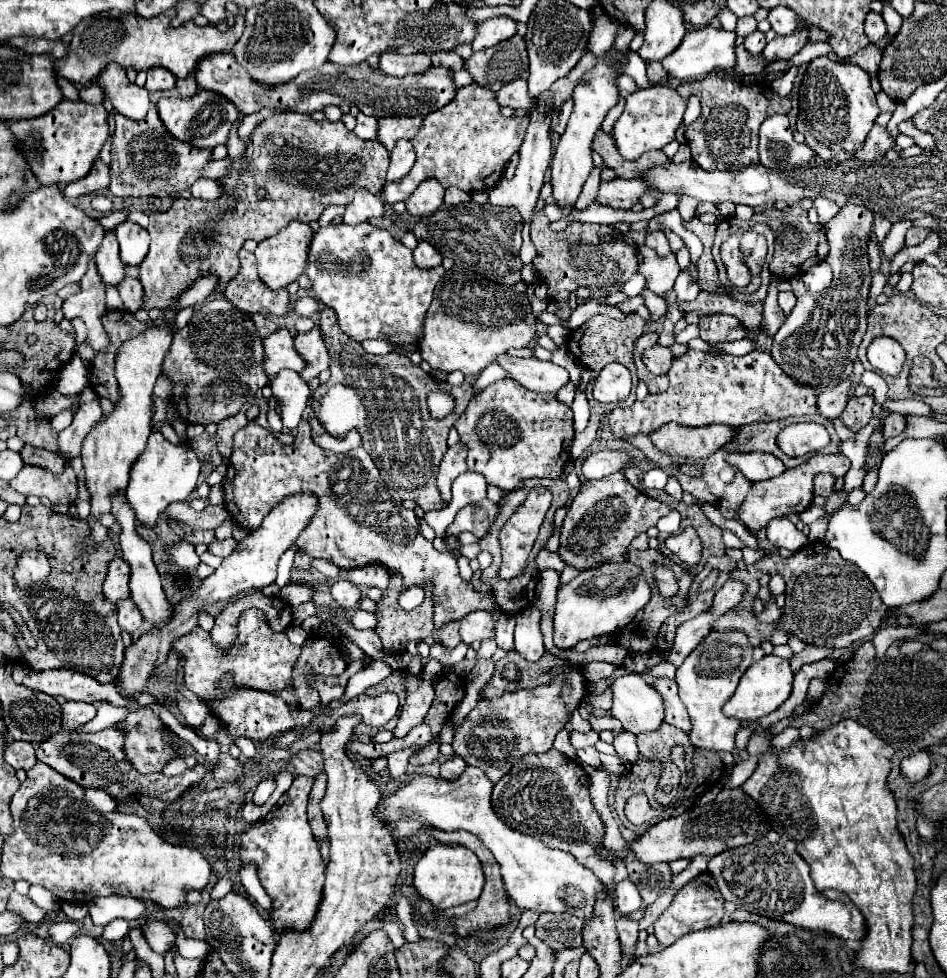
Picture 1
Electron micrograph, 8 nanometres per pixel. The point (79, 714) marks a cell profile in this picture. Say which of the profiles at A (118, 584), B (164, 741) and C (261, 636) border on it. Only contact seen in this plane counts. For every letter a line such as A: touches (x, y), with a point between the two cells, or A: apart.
A: apart
B: apart
C: apart

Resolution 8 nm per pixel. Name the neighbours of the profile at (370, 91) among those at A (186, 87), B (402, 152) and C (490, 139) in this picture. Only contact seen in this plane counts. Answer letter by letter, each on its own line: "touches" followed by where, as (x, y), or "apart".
A: touches (196, 82)
B: apart
C: touches (442, 107)

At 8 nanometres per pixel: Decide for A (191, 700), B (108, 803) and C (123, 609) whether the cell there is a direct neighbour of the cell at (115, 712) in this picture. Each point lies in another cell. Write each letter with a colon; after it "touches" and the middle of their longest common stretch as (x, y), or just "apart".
A: apart
B: apart
C: apart

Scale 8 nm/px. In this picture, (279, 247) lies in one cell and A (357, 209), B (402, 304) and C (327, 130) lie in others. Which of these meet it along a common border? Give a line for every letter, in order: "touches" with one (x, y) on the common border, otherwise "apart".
A: apart
B: touches (308, 252)
C: touches (284, 227)

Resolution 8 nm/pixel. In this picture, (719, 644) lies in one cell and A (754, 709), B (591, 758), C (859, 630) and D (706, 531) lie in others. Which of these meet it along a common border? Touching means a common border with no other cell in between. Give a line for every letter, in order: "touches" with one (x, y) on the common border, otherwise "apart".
A: touches (732, 695)
B: apart
C: touches (736, 628)
D: apart

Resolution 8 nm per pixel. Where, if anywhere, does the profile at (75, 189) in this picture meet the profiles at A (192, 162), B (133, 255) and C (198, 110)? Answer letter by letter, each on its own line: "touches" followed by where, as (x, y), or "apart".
A: touches (109, 178)
B: apart
C: apart

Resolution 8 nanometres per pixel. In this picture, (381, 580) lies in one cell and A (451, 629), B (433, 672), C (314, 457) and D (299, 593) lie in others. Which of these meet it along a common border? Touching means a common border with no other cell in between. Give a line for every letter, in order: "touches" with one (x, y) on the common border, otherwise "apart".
A: apart
B: apart
C: touches (369, 564)
D: apart

